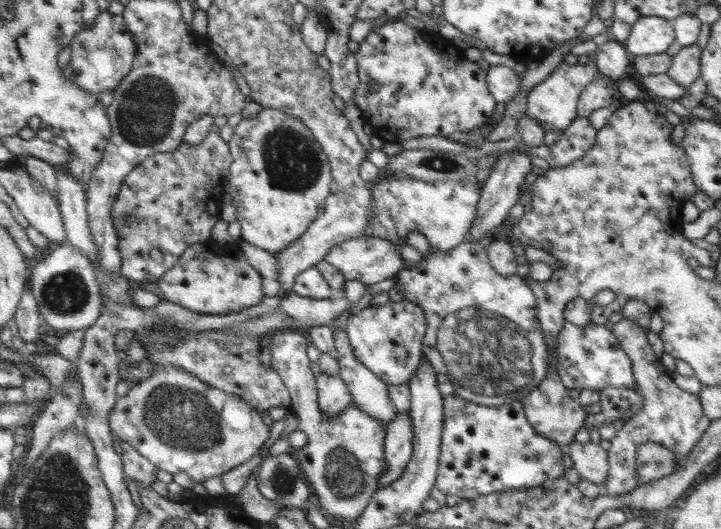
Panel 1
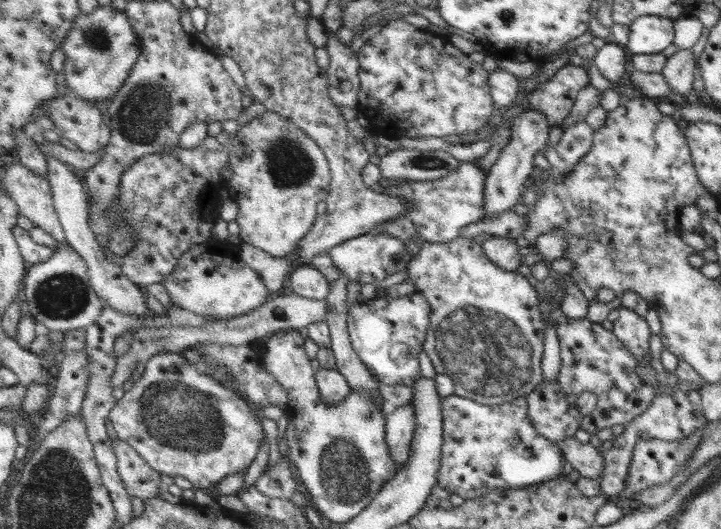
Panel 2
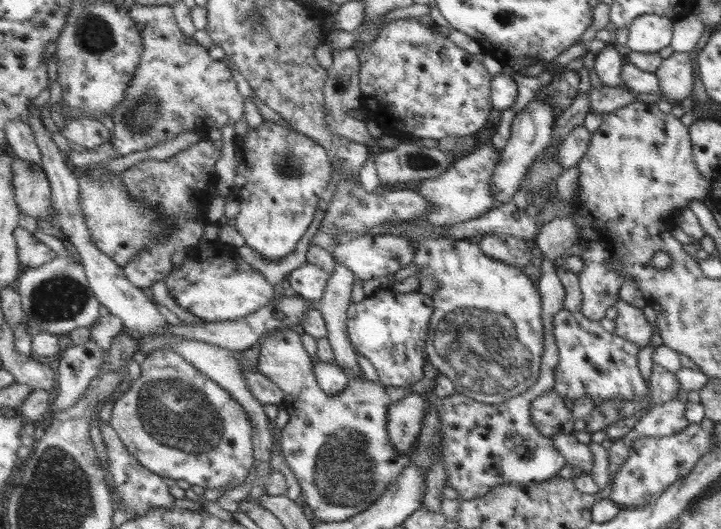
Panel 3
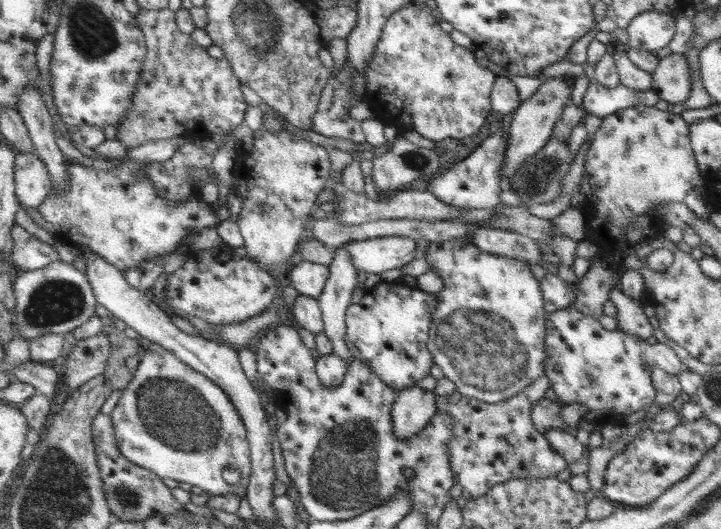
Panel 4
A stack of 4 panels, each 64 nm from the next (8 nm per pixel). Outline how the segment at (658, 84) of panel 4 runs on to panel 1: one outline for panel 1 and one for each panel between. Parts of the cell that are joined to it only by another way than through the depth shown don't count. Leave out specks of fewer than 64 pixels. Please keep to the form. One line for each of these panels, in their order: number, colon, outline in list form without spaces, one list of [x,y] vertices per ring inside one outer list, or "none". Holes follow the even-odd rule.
1: [[[685,46],[685,48],[679,48],[679,52],[671,58],[671,66],[669,70],[665,72],[667,78],[671,78],[673,82],[677,82],[681,88],[687,88],[691,86],[691,82],[695,82],[699,76],[701,76],[701,70],[699,70],[699,50],[697,46]]]
2: [[[677,50],[673,52],[671,58],[665,60],[665,66],[663,70],[659,72],[663,76],[663,80],[667,82],[669,90],[671,90],[671,96],[675,98],[687,98],[689,90],[691,88],[691,82],[693,82],[693,58],[691,58],[691,50]]]
3: [[[673,52],[669,58],[661,60],[659,68],[653,74],[657,76],[661,98],[665,96],[675,102],[683,102],[691,98],[693,64],[689,62],[687,54]]]

